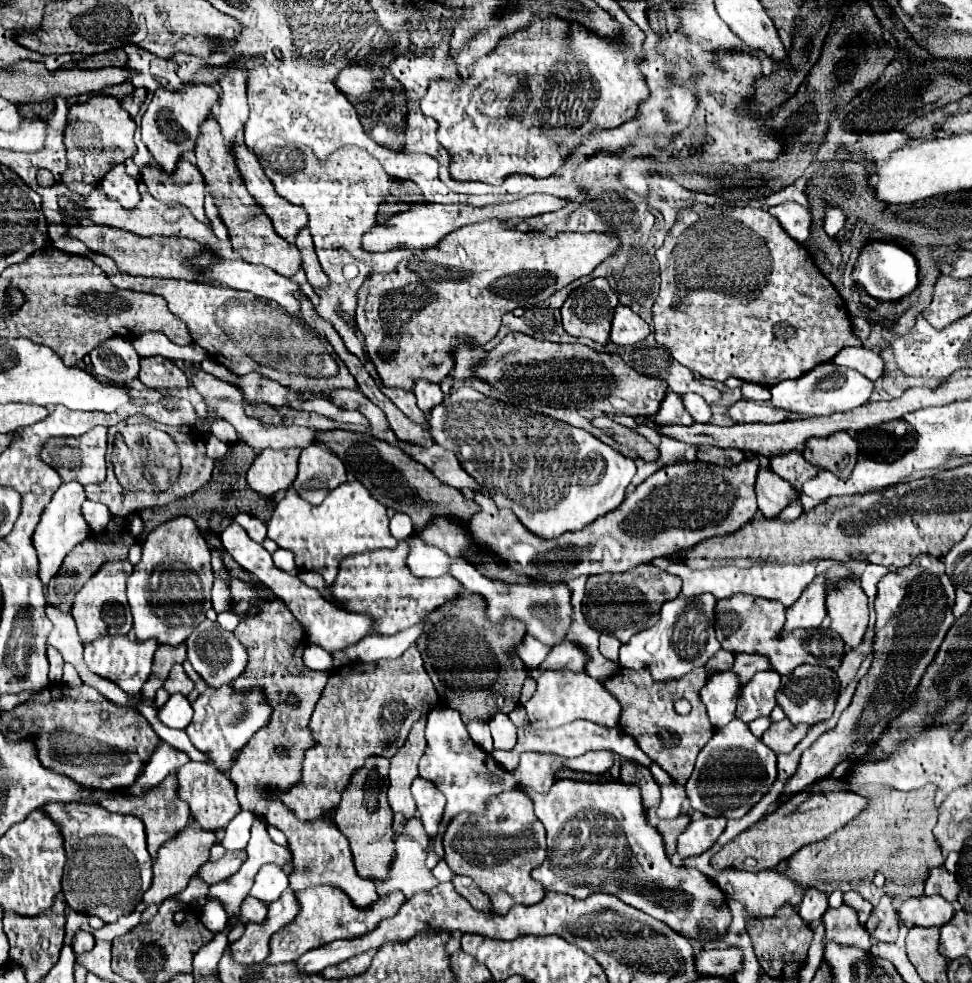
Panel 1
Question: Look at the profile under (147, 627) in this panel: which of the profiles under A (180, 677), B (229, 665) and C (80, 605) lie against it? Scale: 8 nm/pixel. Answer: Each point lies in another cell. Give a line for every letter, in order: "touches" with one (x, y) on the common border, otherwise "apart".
A: apart
B: touches (193, 629)
C: touches (127, 598)

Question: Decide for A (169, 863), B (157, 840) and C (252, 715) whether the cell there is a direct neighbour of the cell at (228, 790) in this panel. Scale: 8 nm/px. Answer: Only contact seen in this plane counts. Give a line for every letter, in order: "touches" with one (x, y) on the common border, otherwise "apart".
A: touches (202, 827)
B: touches (180, 797)
C: touches (217, 768)

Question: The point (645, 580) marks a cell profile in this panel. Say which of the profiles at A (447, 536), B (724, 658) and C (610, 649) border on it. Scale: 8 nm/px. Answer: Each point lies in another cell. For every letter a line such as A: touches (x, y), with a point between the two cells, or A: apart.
A: touches (629, 569)
B: apart
C: touches (611, 635)

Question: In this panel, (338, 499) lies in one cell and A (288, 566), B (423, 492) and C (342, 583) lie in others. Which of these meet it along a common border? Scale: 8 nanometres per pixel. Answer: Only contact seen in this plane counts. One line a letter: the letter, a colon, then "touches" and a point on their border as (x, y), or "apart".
A: touches (292, 556)
B: touches (370, 493)
C: touches (359, 553)

